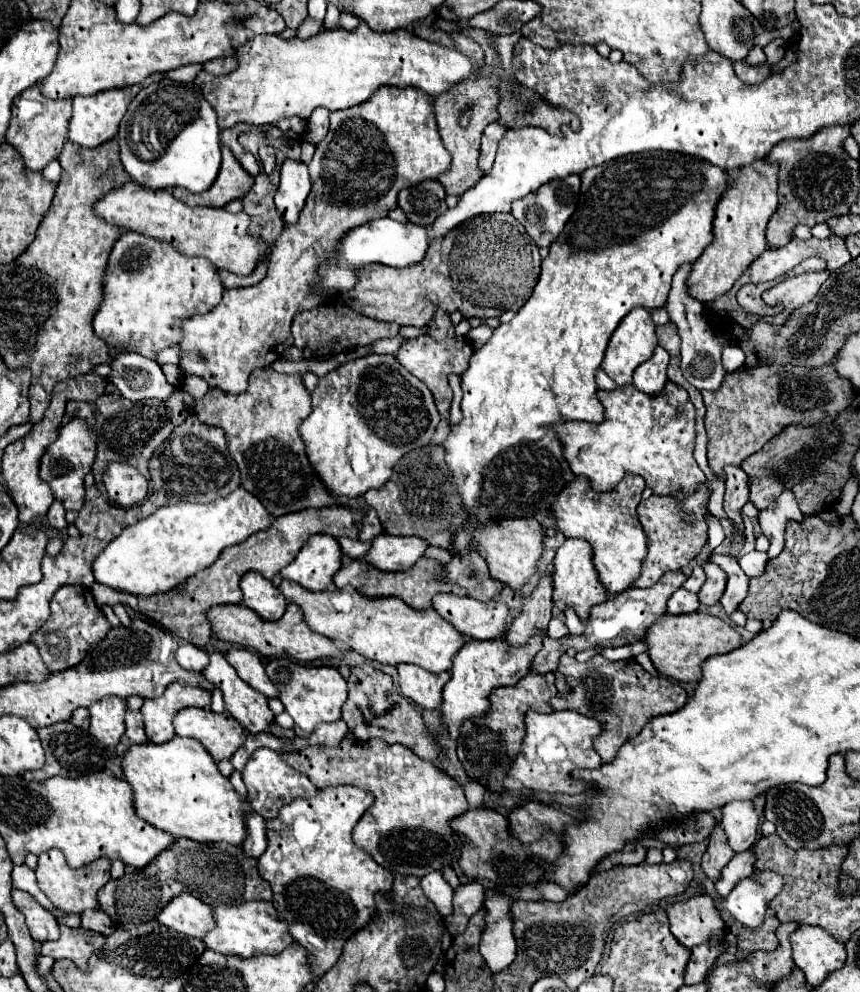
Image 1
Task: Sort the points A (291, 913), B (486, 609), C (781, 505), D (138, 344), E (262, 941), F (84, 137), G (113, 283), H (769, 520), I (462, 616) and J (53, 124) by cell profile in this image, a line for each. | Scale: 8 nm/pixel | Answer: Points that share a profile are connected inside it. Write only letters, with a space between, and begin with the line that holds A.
A
B I
C H
D G
E
F
J

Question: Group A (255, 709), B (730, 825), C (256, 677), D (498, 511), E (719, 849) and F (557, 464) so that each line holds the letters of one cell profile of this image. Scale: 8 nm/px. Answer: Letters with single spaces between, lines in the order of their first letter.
A
B
C
D F
E

